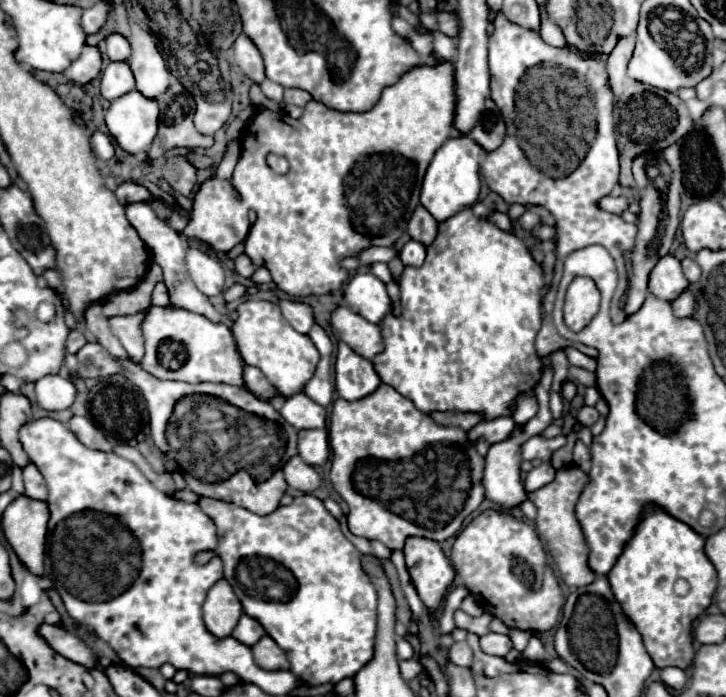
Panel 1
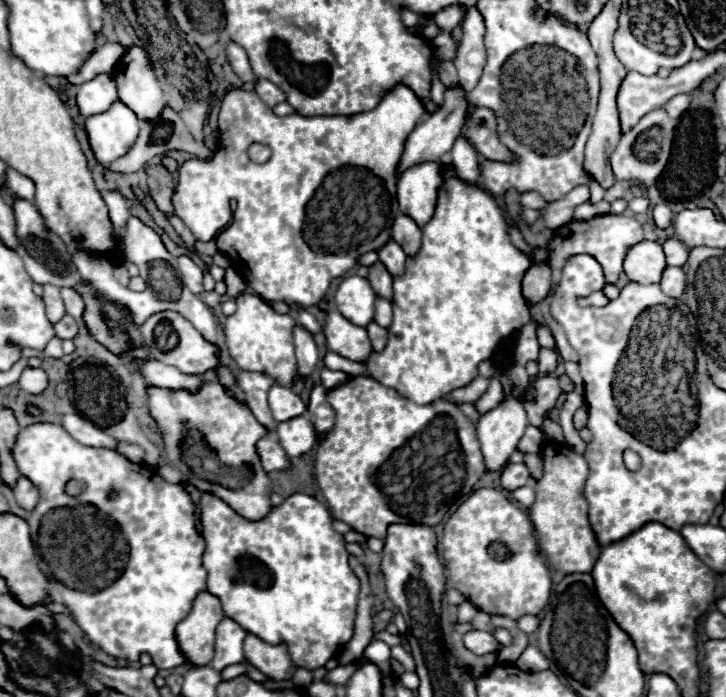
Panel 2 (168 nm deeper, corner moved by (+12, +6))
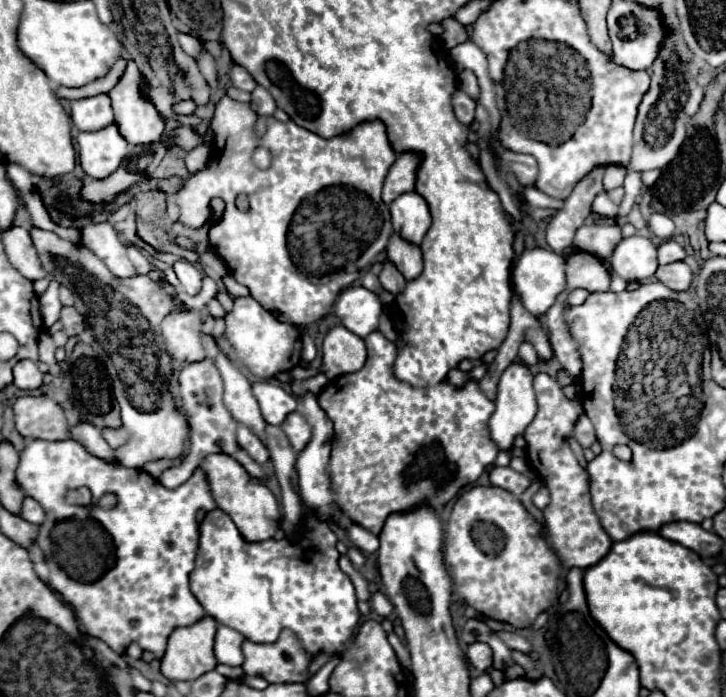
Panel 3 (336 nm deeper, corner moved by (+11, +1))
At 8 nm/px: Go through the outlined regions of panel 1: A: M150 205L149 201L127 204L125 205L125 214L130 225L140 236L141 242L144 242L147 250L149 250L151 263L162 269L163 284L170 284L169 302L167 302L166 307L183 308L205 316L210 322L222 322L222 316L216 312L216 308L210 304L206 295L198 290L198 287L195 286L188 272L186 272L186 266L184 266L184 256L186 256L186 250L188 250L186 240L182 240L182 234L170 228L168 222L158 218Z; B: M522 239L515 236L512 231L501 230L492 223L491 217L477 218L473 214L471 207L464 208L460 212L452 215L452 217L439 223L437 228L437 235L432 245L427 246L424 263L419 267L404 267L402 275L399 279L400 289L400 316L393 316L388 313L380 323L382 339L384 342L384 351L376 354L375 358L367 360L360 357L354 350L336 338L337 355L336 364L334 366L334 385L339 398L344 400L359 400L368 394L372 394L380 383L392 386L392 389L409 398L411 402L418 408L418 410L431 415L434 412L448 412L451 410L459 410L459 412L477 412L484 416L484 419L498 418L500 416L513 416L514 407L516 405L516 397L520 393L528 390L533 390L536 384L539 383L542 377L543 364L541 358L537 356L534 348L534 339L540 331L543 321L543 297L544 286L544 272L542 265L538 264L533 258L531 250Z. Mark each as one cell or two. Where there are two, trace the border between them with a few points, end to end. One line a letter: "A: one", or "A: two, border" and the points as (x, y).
A: one
B: two, border (371, 360), (372, 369), (381, 382)

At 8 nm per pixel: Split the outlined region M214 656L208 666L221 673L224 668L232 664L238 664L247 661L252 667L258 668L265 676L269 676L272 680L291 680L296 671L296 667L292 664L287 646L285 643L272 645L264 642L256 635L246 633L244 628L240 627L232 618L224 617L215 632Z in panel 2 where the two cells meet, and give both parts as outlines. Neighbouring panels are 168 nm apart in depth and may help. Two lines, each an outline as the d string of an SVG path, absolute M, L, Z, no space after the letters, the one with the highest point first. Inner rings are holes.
M224 617L215 632L214 656L208 666L221 673L232 664L245 661L243 642L247 633L232 618Z
M250 633L244 639L243 654L245 661L272 680L291 680L297 669L291 662L285 643L268 644Z

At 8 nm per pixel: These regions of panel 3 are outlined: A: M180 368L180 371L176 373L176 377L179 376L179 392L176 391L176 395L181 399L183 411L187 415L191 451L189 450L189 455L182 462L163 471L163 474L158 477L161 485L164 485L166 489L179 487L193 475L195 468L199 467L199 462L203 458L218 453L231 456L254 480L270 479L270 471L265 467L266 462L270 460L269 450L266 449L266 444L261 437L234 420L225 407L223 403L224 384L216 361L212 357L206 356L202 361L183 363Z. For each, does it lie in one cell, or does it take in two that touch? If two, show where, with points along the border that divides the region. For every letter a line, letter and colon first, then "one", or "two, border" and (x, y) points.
A: two, border (238, 423), (235, 430), (237, 443), (258, 463), (264, 466)

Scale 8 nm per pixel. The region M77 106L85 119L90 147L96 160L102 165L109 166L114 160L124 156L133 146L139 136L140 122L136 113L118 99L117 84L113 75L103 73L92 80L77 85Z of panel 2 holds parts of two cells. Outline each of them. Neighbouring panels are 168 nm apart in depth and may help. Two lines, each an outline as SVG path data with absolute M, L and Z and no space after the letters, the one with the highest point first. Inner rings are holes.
M103 73L77 85L77 106L83 117L108 111L118 99L117 84L113 75Z
M120 99L108 111L84 119L90 147L102 165L124 156L139 136L141 119Z

